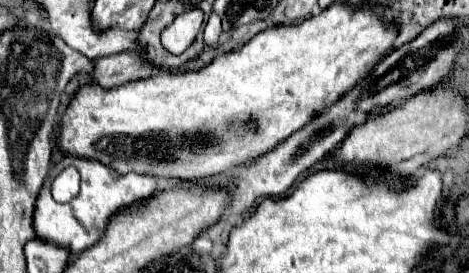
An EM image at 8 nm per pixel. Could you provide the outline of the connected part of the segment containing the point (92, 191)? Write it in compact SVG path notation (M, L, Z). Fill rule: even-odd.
M65 155L51 169L49 177L43 183L39 199L35 203L35 213L33 213L35 235L37 235L37 239L41 239L45 243L65 247L71 253L81 253L83 249L91 247L93 243L97 243L101 239L101 235L103 235L103 231L107 227L107 221L109 221L109 217L113 213L117 213L123 207L129 207L131 203L135 203L139 199L147 199L147 197L151 197L155 193L157 193L157 179L153 179L153 177L137 175L137 173L121 175L115 169L111 169L109 165L103 165L99 161ZM69 165L73 165L81 175L81 191L69 203L57 203L51 197L51 181Z

